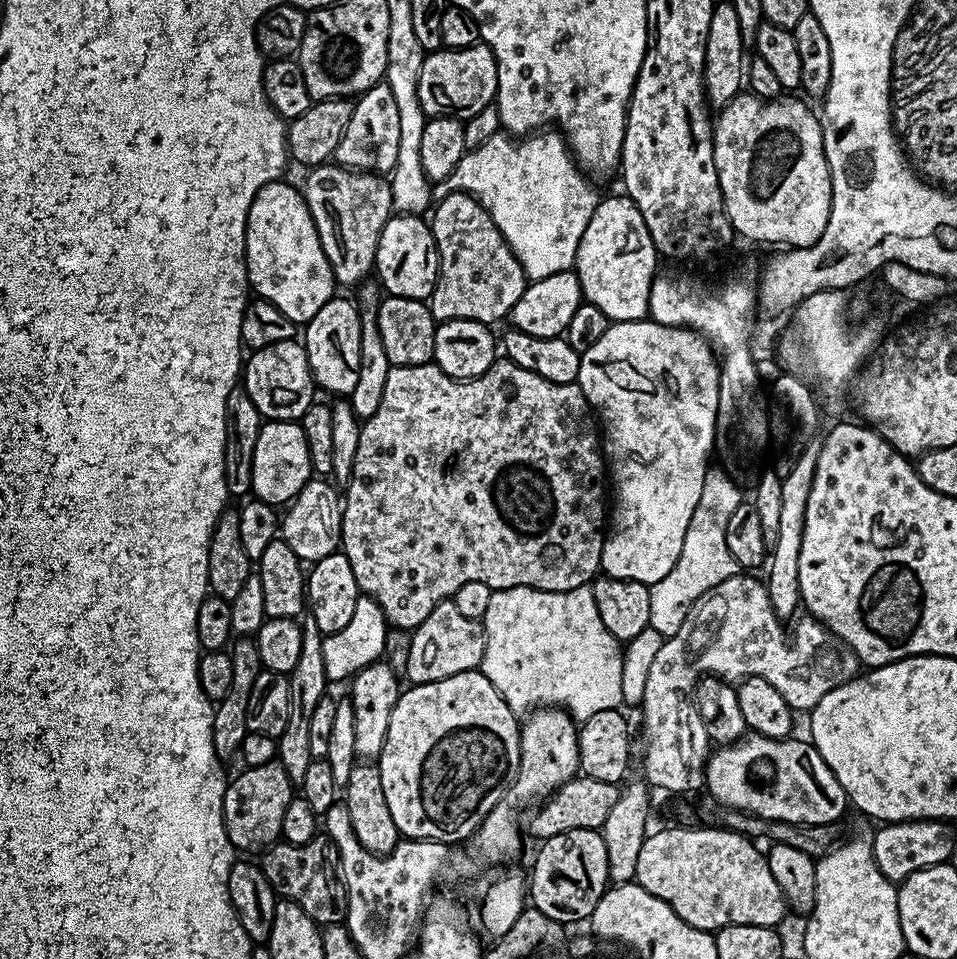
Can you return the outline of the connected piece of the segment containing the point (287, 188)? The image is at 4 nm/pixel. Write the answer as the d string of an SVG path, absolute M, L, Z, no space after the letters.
M281 178L262 186L258 190L258 194L254 194L254 202L250 202L250 214L246 218L246 270L248 271L248 282L251 291L259 299L278 306L278 310L282 310L282 314L286 314L286 318L290 318L290 322L294 322L297 326L303 326L310 322L310 318L314 318L314 314L318 314L318 310L322 310L322 306L326 306L326 302L334 299L337 295L338 285L334 270L326 258L326 250L322 250L322 242L318 238L318 226L314 226L314 218L310 214L310 206L306 206L303 191L297 185L295 188L294 185L287 184L286 181L287 179Z

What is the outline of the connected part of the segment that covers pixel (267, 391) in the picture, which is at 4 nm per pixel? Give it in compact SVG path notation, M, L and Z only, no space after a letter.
M296 338L274 342L255 349L249 356L252 357L247 357L242 368L242 386L254 406L258 406L261 417L265 421L302 419L314 402L314 381L303 343Z

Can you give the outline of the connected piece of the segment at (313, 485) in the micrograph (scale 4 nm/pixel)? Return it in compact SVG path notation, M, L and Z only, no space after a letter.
M313 478L306 482L306 486L302 486L302 490L297 494L292 503L287 505L286 511L283 513L280 521L279 539L286 542L286 546L290 546L290 550L294 550L294 554L298 554L298 558L302 562L315 562L326 558L326 554L337 551L341 547L340 527L342 526L342 518L344 517L344 509L342 507L342 496L338 491L337 485L328 478Z

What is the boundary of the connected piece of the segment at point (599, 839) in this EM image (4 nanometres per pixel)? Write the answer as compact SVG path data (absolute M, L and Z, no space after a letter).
M574 829L545 839L530 872L530 904L542 910L546 918L571 926L579 920L587 921L598 906L598 898L610 886L606 842L603 831Z

